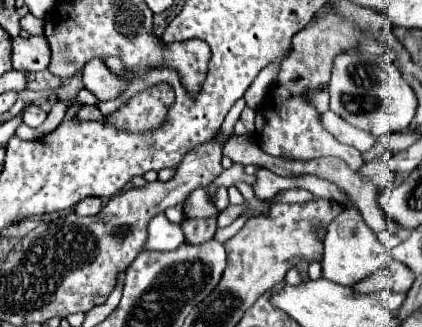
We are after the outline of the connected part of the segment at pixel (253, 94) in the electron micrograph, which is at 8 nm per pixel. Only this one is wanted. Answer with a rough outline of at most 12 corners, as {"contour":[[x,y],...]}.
{"contour":[[275,60],[245,92],[247,106],[261,106],[267,84],[275,80],[281,60]]}

